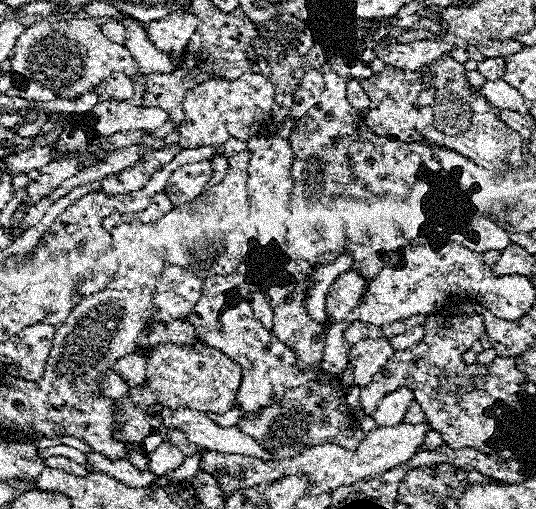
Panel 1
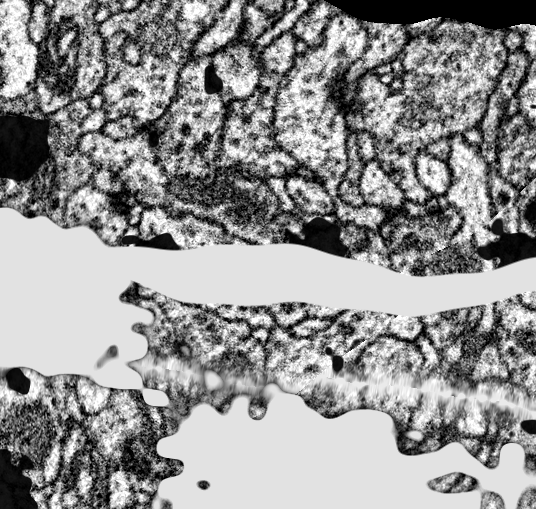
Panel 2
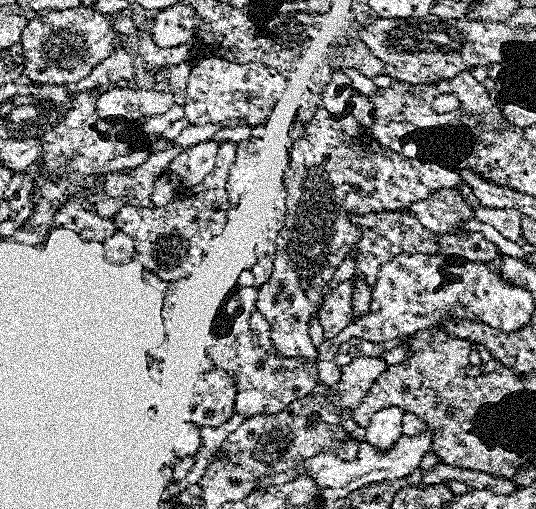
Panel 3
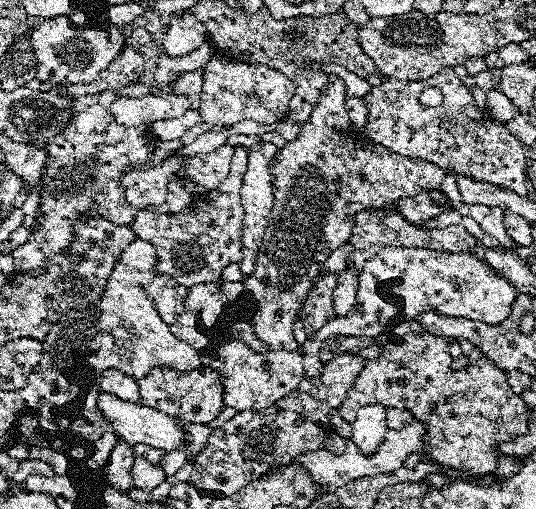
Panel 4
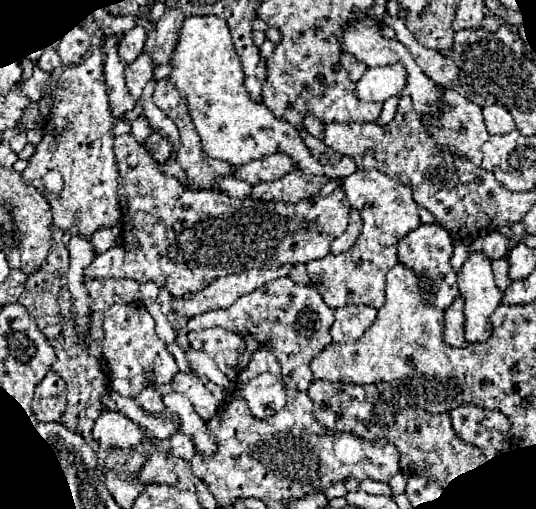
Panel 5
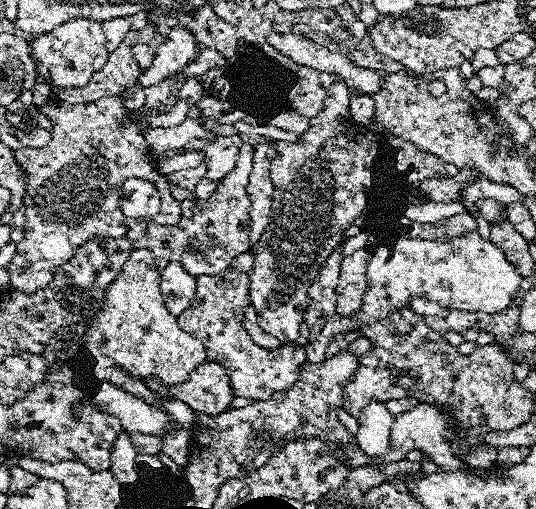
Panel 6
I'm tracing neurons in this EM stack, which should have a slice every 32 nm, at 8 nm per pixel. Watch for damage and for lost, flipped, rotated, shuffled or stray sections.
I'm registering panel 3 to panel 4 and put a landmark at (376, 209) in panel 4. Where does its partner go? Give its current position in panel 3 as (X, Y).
(387, 213)

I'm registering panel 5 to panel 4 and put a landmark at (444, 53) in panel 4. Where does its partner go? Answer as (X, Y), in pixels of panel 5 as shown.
(8, 190)

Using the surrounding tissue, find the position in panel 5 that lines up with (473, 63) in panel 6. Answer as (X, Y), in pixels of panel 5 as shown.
(15, 160)

